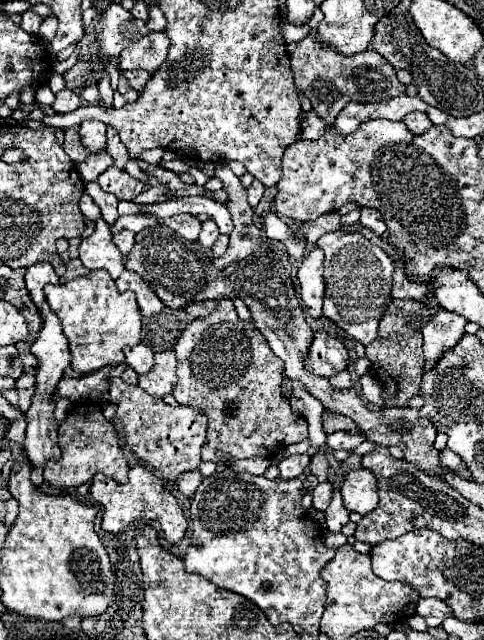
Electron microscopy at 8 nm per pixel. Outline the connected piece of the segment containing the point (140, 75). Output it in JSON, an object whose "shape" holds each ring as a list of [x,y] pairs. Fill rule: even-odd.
{"shape":[[[134,70],[134,72],[122,72],[122,74],[128,78],[130,86],[132,86],[138,94],[144,90],[146,82],[148,82],[148,80],[150,80],[150,76],[152,76],[152,74],[148,74],[146,70]]]}

